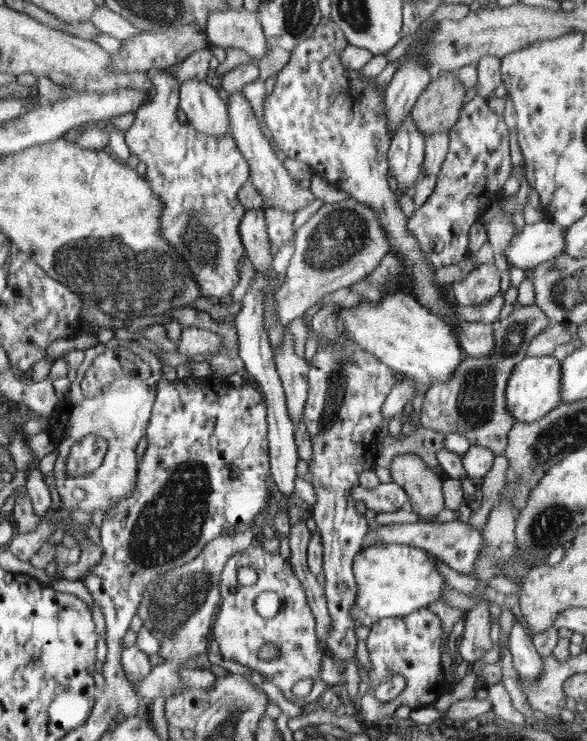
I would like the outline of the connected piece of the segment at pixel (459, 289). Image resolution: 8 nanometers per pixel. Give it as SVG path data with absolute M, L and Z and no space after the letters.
M485 263L452 285L456 304L462 307L479 305L500 291L501 271L496 264Z

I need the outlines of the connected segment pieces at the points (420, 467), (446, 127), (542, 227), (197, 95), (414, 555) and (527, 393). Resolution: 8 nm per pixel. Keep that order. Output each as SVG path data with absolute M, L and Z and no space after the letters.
M414 454L395 456L389 470L394 484L406 490L409 508L424 518L423 522L433 522L434 516L445 508L442 480Z
M439 71L432 77L429 86L417 98L417 104L411 111L412 120L416 129L425 137L430 137L435 133L449 132L458 122L458 116L461 116L460 108L464 104L464 85L456 77L454 71Z
M540 221L534 224L525 224L523 230L516 237L512 237L509 245L504 249L506 263L510 262L514 268L521 268L524 271L535 269L542 262L549 261L556 255L564 253L564 232L562 226L554 221Z
M186 80L180 84L181 107L195 130L224 138L231 134L228 105L206 80Z
M376 543L376 545L372 545L370 547L366 547L366 549L361 549L361 552L354 557L353 560L353 574L356 576L357 580L357 597L358 600L355 602L355 606L359 607L361 610L366 612L366 615L371 617L373 620L377 619L386 619L386 618L397 618L397 617L406 617L408 614L415 613L418 611L418 608L428 608L428 605L436 600L443 600L440 598L440 594L443 593L442 580L440 580L440 576L438 576L439 572L436 572L435 565L435 558L434 564L430 562L430 557L434 557L434 555L428 556L426 553L426 562L424 562L424 549L413 547L410 545L401 545L398 543Z
M552 356L525 357L512 370L505 389L507 412L518 422L534 422L561 405L561 362Z

